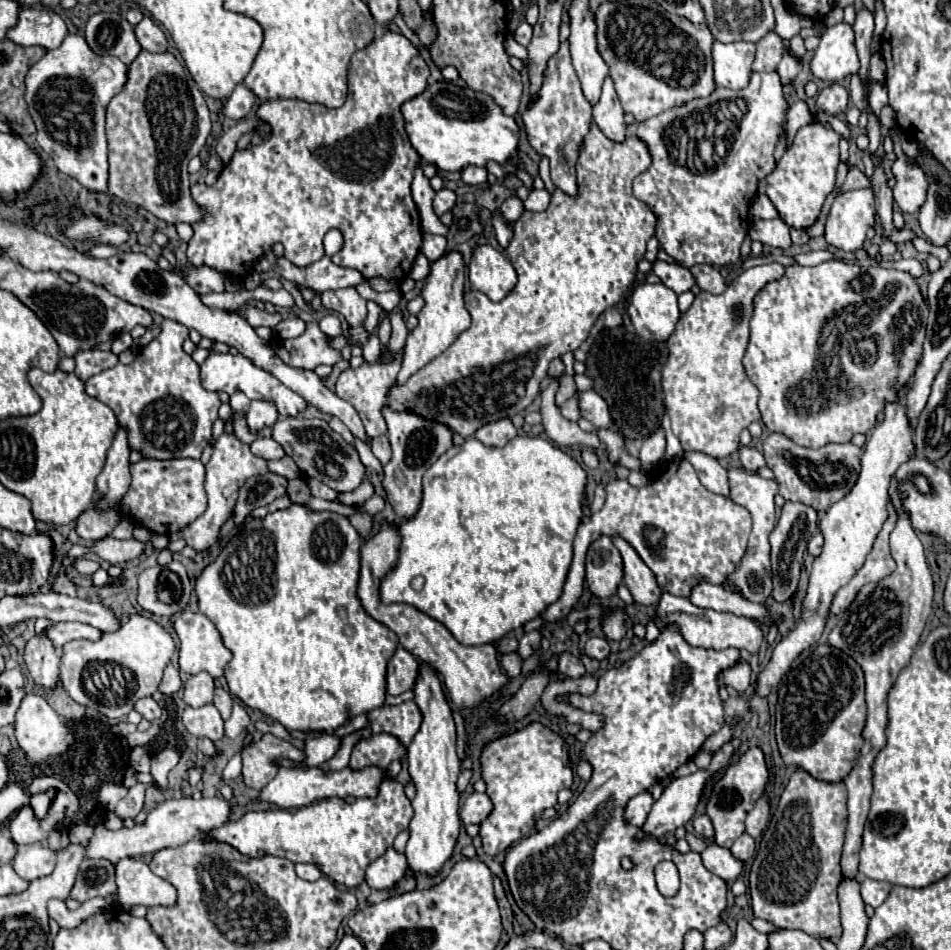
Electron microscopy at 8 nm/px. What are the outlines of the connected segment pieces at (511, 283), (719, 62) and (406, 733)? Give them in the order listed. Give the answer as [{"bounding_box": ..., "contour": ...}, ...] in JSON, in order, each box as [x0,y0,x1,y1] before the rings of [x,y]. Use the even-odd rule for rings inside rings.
[{"bounding_box":[468,244,516,302],"contour":[[[490,244],[478,246],[468,264],[468,278],[474,290],[500,302],[516,286],[516,270],[510,260]]]},{"bounding_box":[714,42,756,90],"contour":[[[714,42],[714,80],[718,86],[730,90],[742,90],[750,82],[752,64],[754,64],[756,44],[752,42],[732,42],[722,44]]]},{"bounding_box":[368,700,422,746],"contour":[[[412,700],[402,702],[400,706],[382,706],[368,712],[368,722],[372,724],[372,732],[392,734],[394,738],[398,738],[402,746],[408,746],[412,742],[414,734],[418,732],[420,720],[422,720],[420,710]]]}]

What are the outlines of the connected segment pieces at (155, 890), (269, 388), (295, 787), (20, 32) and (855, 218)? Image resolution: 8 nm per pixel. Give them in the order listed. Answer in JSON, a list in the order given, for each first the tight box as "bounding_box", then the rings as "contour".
[{"bounding_box":[116,858,178,910],"contour":[[[124,858],[116,862],[116,884],[118,884],[118,900],[124,910],[130,910],[136,904],[142,906],[174,906],[178,892],[164,878],[156,876],[140,858]]]},{"bounding_box":[200,352,306,416],"contour":[[[212,352],[204,364],[200,366],[200,380],[202,386],[206,390],[214,390],[214,392],[226,392],[226,394],[234,394],[234,392],[244,392],[250,400],[270,400],[276,404],[278,412],[282,416],[298,416],[300,412],[306,410],[306,400],[300,398],[298,394],[294,394],[292,390],[284,388],[284,384],[274,378],[272,374],[266,374],[264,370],[256,368],[248,358],[244,358],[242,354],[232,356],[232,354],[218,354]]]},{"bounding_box":[260,766,390,808],"contour":[[[366,766],[364,770],[344,768],[338,772],[326,772],[320,768],[306,768],[306,770],[280,768],[276,778],[266,788],[260,790],[260,800],[272,802],[278,808],[300,808],[300,806],[308,806],[312,802],[332,798],[332,796],[338,796],[338,798],[346,798],[346,796],[376,798],[380,792],[380,784],[386,778],[390,778],[390,776],[386,774],[384,768],[378,768],[378,766]]]},{"bounding_box":[6,8,68,50],"contour":[[[22,8],[14,28],[6,38],[20,46],[42,46],[46,50],[58,48],[68,34],[64,20],[48,8]]]},{"bounding_box":[826,188,876,252],"contour":[[[858,188],[840,194],[826,216],[826,242],[844,250],[856,252],[866,240],[868,226],[876,224],[874,190]]]}]

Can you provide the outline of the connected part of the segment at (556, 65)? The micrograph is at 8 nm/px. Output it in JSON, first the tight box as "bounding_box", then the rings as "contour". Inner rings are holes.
{"bounding_box":[522,42,592,194],"contour":[[[568,42],[560,44],[560,50],[548,60],[544,70],[544,80],[538,90],[536,100],[530,100],[526,112],[522,114],[522,122],[526,128],[528,144],[536,150],[540,158],[550,160],[550,176],[552,182],[566,194],[576,194],[574,182],[574,162],[578,158],[578,150],[582,144],[584,134],[592,122],[592,106],[582,94],[582,86],[578,82],[576,70],[570,60]]]}

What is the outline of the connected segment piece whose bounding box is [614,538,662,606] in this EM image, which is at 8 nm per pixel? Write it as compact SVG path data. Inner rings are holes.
M614 538L616 548L624 560L624 584L632 592L634 600L642 606L652 606L660 600L662 590L652 574L652 570L640 560L636 550L622 538Z

